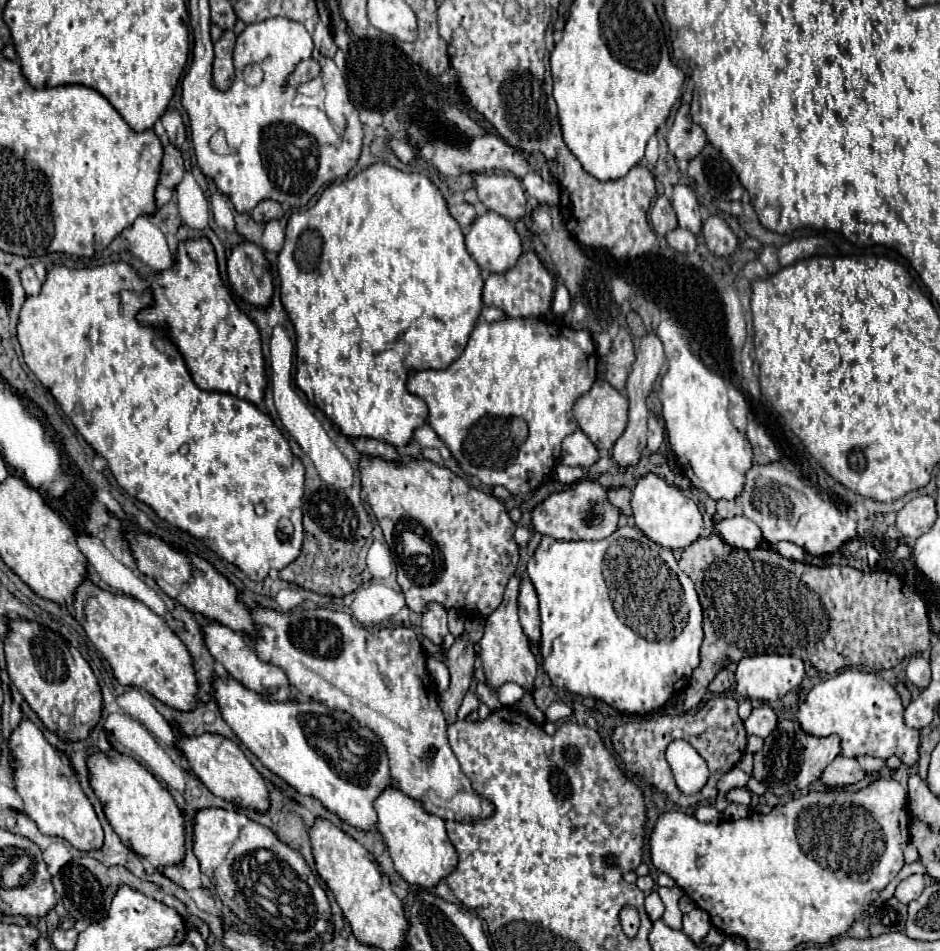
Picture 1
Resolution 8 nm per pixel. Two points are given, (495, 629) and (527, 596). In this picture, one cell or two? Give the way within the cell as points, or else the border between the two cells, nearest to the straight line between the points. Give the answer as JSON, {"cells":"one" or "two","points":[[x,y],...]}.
{"cells":"two","points":[[521,577],[518,594],[519,619],[526,636],[528,636],[531,651],[535,655]]}

